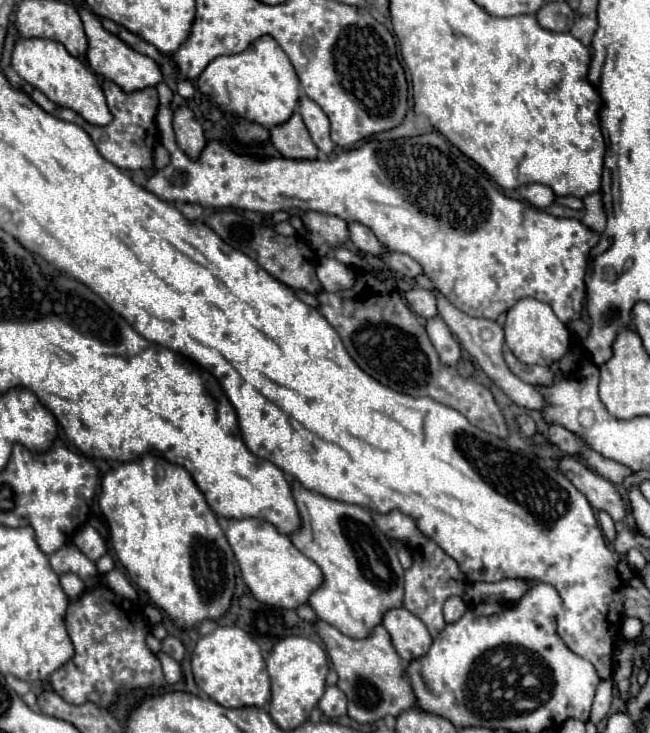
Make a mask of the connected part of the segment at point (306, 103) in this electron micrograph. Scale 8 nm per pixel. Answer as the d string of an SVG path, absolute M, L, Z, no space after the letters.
M306 95L300 97L298 101L298 109L300 109L300 115L304 119L304 125L312 137L312 141L316 143L316 147L320 151L324 151L326 155L332 155L334 151L334 143L330 141L330 121L328 117L322 113L320 105L314 103L312 99L308 99Z

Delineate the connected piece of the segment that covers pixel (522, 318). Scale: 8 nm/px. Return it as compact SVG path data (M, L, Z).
M532 297L520 299L508 311L508 317L504 323L504 333L506 333L506 345L510 347L510 351L516 355L518 361L528 363L528 365L552 365L570 347L568 327L554 315L550 305L546 305L538 299L532 299Z

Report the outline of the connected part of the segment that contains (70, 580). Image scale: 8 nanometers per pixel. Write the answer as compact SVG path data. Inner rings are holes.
M62 573L62 575L60 575L60 585L62 585L62 589L64 589L64 593L66 593L66 597L68 597L70 601L76 601L76 599L82 595L82 591L84 591L82 579L80 579L78 575Z

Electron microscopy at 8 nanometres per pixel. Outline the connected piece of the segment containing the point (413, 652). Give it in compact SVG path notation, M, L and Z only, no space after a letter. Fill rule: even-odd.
M404 607L388 609L382 617L382 625L392 637L392 645L404 663L424 655L430 649L432 637L424 623Z

